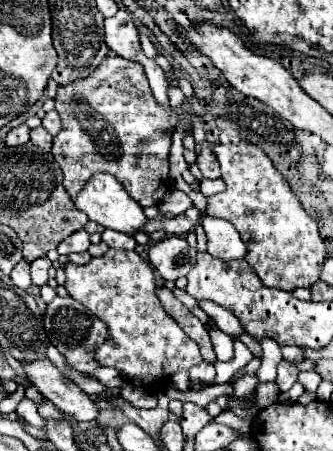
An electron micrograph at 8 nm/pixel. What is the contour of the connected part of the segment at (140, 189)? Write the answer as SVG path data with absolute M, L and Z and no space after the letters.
M108 55L88 77L58 87L54 101L62 129L54 137L52 155L62 167L70 197L80 193L90 175L102 171L112 173L142 207L160 203L160 169L168 175L176 113L158 107L140 63Z

